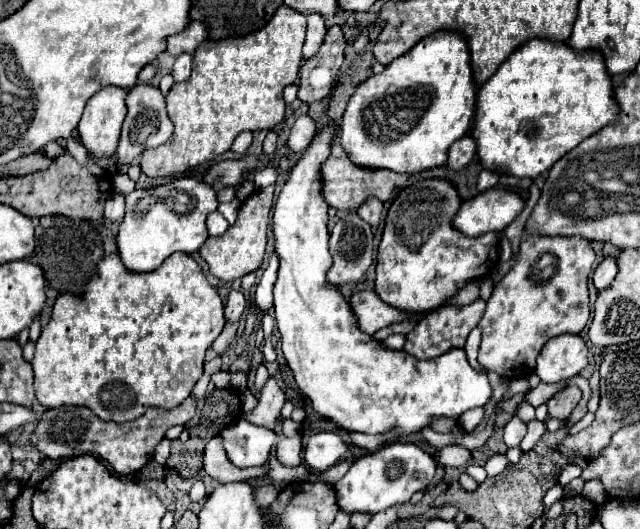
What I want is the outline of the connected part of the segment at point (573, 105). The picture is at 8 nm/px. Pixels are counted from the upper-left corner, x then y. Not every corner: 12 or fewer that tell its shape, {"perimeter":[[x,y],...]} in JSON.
{"perimeter":[[536,38],[480,86],[484,170],[538,178],[616,118],[600,54]]}

